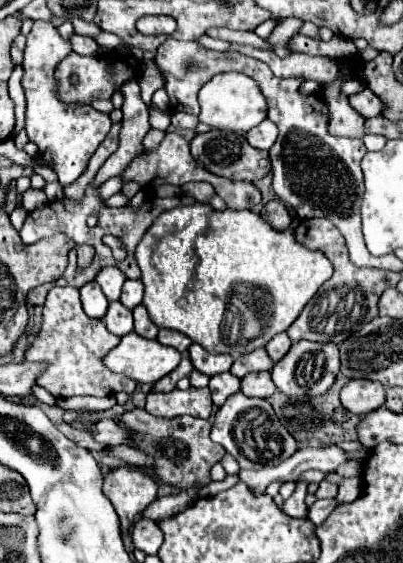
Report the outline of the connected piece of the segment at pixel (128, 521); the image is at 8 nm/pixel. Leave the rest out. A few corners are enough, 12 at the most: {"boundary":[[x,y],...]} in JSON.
{"boundary":[[115,468],[103,494],[121,534],[157,498],[157,482],[137,468]]}

